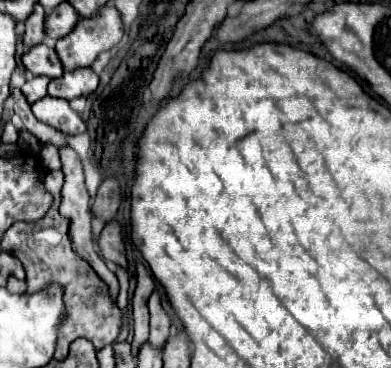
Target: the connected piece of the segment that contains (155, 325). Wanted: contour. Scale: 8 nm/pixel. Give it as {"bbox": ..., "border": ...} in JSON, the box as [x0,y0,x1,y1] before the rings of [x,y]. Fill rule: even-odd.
{"bbox":[148,293,170,349],"border":[[[152,293],[150,301],[148,301],[148,307],[150,307],[150,339],[148,339],[148,343],[156,349],[164,349],[164,345],[168,341],[170,319],[160,305],[160,295],[158,293]]]}

